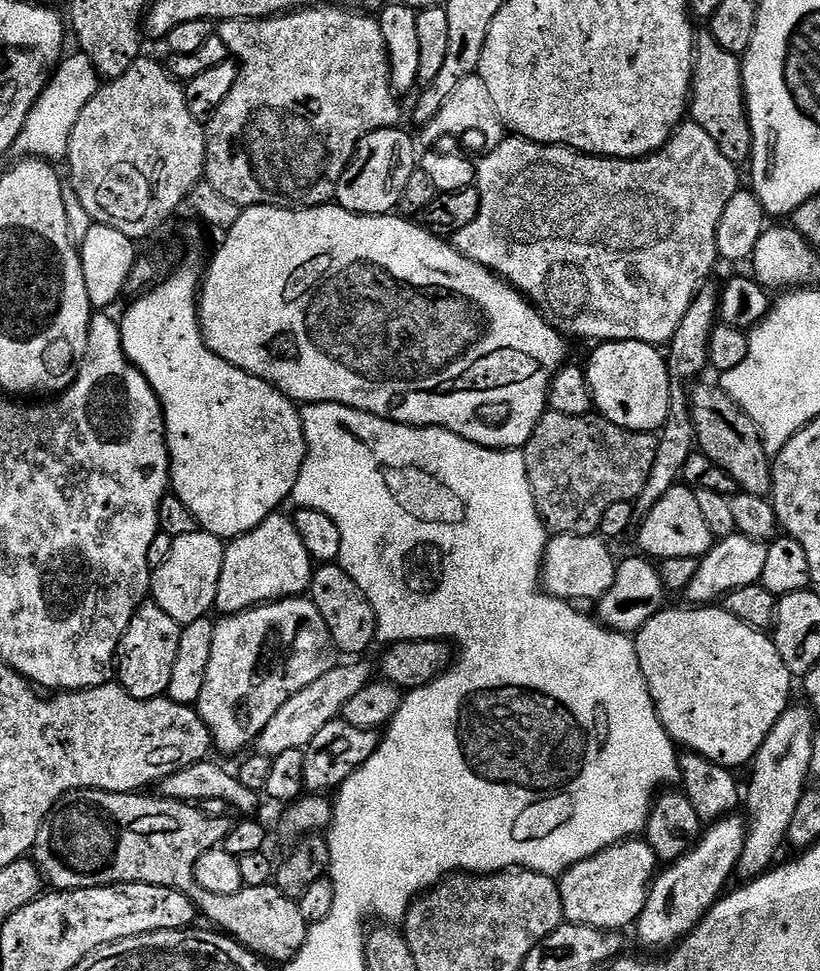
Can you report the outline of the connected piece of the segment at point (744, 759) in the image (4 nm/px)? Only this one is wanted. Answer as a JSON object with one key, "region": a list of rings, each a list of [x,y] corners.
{"region":[[[723,606],[665,607],[635,633],[636,653],[656,707],[668,735],[681,749],[697,752],[723,768],[740,770],[756,759],[766,734],[790,707],[794,677],[782,662],[775,639],[767,631],[746,626]]]}

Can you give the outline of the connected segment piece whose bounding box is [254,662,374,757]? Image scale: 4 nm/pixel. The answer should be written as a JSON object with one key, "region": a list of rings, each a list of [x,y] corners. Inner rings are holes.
{"region":[[[360,662],[344,663],[348,664],[337,663],[329,672],[322,674],[318,682],[310,682],[306,690],[290,697],[286,706],[282,706],[282,710],[278,710],[278,714],[266,722],[266,730],[262,730],[254,745],[257,753],[274,757],[285,750],[303,750],[308,747],[314,734],[322,730],[322,726],[343,713],[346,702],[350,702],[350,698],[354,698],[354,694],[358,694],[358,690],[362,690],[362,686],[366,686],[374,676],[373,665],[371,668],[368,664],[356,664]]]}

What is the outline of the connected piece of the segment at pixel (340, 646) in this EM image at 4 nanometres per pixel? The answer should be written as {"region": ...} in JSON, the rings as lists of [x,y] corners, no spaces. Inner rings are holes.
{"region":[[[324,562],[313,571],[310,599],[314,606],[318,606],[322,622],[326,622],[333,649],[337,653],[345,652],[348,655],[345,657],[356,658],[359,652],[377,643],[374,606],[370,606],[370,598],[358,590],[358,582],[354,582],[354,578],[350,578],[350,574],[346,574],[339,563]]]}

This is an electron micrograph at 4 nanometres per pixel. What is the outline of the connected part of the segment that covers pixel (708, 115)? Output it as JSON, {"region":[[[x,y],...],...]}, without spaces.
{"region":[[[700,34],[696,38],[696,67],[692,69],[692,94],[690,97],[691,123],[702,126],[710,138],[714,138],[714,146],[726,154],[731,164],[747,165],[752,159],[752,131],[748,121],[748,104],[744,101],[744,69],[741,57],[730,54],[714,42],[710,34]]]}

